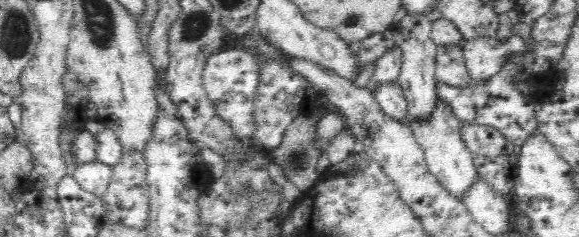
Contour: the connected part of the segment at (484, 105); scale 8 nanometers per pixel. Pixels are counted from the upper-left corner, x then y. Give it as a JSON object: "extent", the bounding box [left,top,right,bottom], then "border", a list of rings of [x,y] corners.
{"extent":[437,53,538,146],"border":[[[523,53],[513,54],[509,62],[503,66],[499,73],[494,76],[481,87],[459,88],[448,86],[445,83],[438,82],[437,95],[443,99],[451,109],[453,114],[462,123],[479,123],[485,126],[492,126],[511,143],[513,146],[522,146],[527,137],[538,130],[538,122],[534,111],[535,98],[525,96],[523,92],[517,88],[515,76],[519,74],[522,67]]]}

